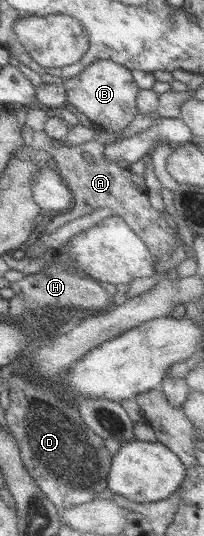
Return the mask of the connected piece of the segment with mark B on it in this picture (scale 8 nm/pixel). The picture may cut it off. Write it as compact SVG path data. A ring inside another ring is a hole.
M95 60L85 66L76 76L62 79L65 102L84 114L88 122L104 131L124 133L128 123L136 116L135 98L139 88L134 84L131 71L110 60Z

